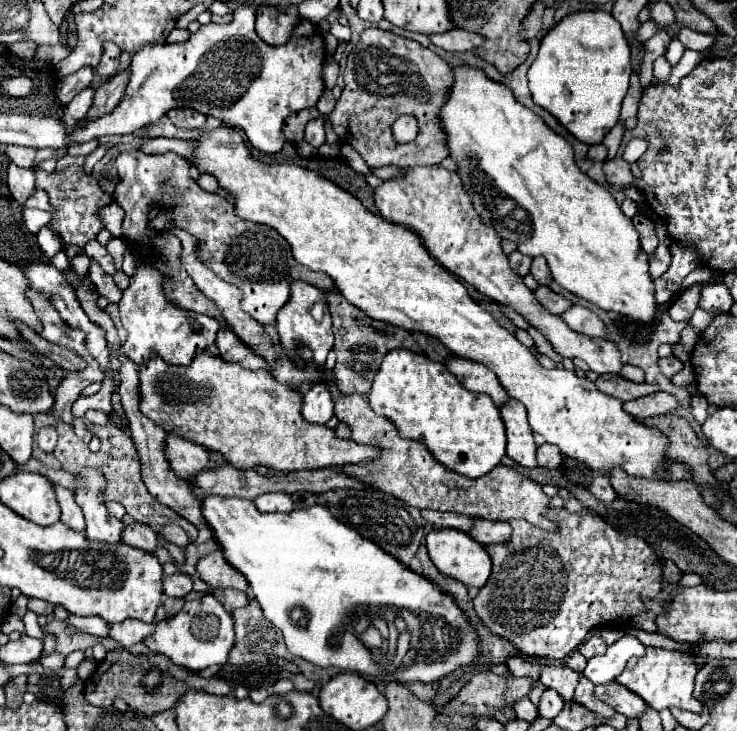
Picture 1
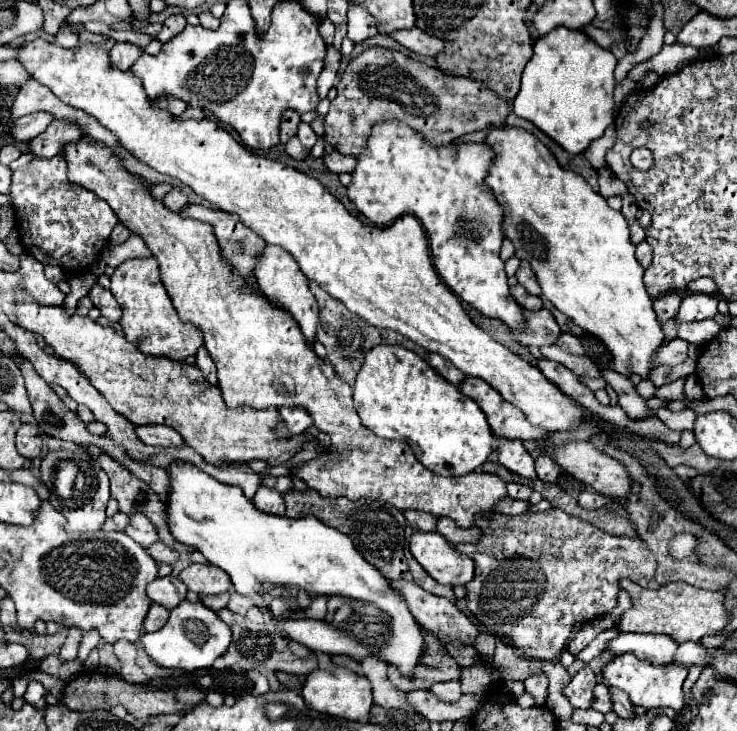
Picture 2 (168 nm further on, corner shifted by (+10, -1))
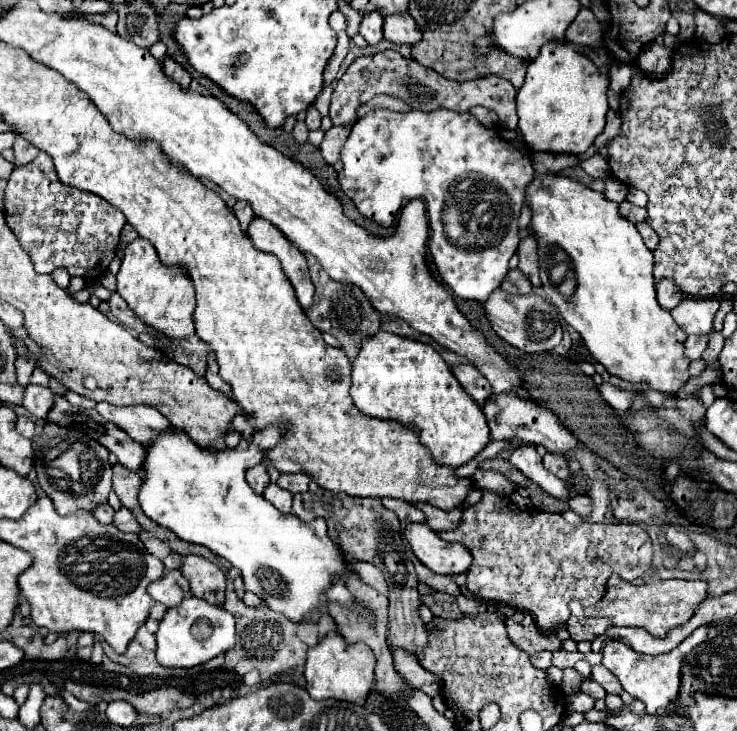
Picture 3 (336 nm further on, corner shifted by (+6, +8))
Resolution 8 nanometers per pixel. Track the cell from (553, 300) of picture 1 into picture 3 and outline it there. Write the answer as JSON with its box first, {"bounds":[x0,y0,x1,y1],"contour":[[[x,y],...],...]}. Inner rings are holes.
{"bounds":[502,270,534,294],"contour":[[[510,270],[502,288],[510,294],[532,294],[532,290],[534,290],[530,280],[520,270]]]}

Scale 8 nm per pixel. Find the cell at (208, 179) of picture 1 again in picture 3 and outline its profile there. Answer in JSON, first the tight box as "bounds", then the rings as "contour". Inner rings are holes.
{"bounds":[116,238,194,340],"contour":[[[136,238],[132,240],[122,258],[120,272],[116,276],[118,288],[116,292],[126,300],[130,310],[154,332],[164,334],[168,338],[184,340],[194,334],[194,322],[192,322],[192,310],[194,310],[194,288],[190,278],[180,268],[166,268],[154,246],[148,240]]]}

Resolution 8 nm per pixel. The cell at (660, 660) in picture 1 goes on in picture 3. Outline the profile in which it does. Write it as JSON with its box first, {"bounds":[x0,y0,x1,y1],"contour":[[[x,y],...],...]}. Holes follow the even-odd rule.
{"bounds":[602,622,712,714],"contour":[[[710,622],[702,624],[680,646],[676,646],[674,650],[660,654],[660,656],[640,654],[640,652],[634,652],[622,640],[610,640],[602,648],[602,654],[604,654],[602,664],[620,680],[622,688],[630,696],[634,696],[636,700],[642,700],[646,704],[648,714],[656,714],[658,708],[664,708],[678,698],[678,694],[680,694],[680,668],[684,666],[684,656],[688,656],[688,652],[692,652],[692,648],[696,648],[696,644],[704,642],[704,636],[708,636],[710,626],[712,626]]]}

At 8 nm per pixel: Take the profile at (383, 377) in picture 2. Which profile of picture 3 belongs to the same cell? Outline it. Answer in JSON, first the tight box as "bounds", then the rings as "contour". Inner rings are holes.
{"bounds":[350,332,490,468],"contour":[[[378,332],[376,336],[364,340],[360,354],[352,362],[350,396],[362,414],[388,422],[406,424],[406,428],[418,434],[420,442],[430,450],[432,460],[440,466],[460,468],[466,462],[470,462],[490,442],[488,438],[490,428],[486,424],[486,416],[482,408],[472,400],[472,396],[464,392],[464,388],[454,378],[452,370],[442,360],[442,356],[430,344],[412,338],[402,338],[390,332]]]}

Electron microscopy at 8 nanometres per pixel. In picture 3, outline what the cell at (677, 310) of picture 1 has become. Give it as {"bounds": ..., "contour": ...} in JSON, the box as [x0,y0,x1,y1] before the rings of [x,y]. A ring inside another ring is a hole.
{"bounds":[656,280,684,310],"contour":[[[660,280],[656,284],[656,292],[658,292],[658,302],[664,310],[676,308],[684,298],[684,294],[676,288],[676,284],[672,284],[672,280]]]}

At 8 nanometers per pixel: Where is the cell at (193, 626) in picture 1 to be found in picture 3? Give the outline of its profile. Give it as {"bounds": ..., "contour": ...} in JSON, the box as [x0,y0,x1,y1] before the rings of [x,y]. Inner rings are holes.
{"bounds":[156,596,234,668],"contour":[[[188,596],[180,606],[166,610],[156,632],[156,640],[156,660],[162,666],[192,668],[228,652],[234,646],[234,616],[220,606],[212,606],[206,600]]]}

